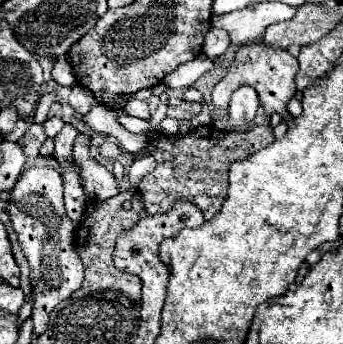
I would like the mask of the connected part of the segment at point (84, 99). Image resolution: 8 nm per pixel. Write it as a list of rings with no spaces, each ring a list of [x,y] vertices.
[[[79,83],[73,85],[73,91],[69,95],[69,103],[79,113],[89,113],[97,105],[95,95],[91,95],[91,91],[87,91],[87,87],[83,87]]]

